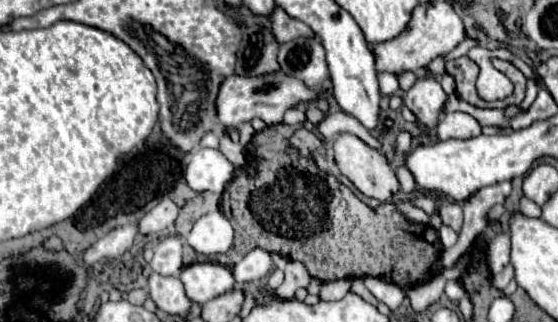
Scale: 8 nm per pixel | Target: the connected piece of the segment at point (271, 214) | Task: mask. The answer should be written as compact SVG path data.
M271 125L263 131L255 133L251 143L247 145L247 165L243 171L237 171L233 181L223 191L221 211L231 221L235 229L233 247L223 255L201 255L191 251L191 245L183 247L183 263L191 265L195 261L217 261L221 265L235 265L247 251L259 247L269 253L281 253L287 259L295 259L305 263L311 277L327 283L333 279L357 279L357 277L385 277L401 287L417 287L427 283L437 271L433 271L433 263L437 255L441 255L443 245L439 241L439 233L433 227L413 223L405 219L393 203L383 203L377 209L361 203L345 185L341 185L335 177L321 171L313 159L299 155L297 149L287 145L295 127L291 125Z

